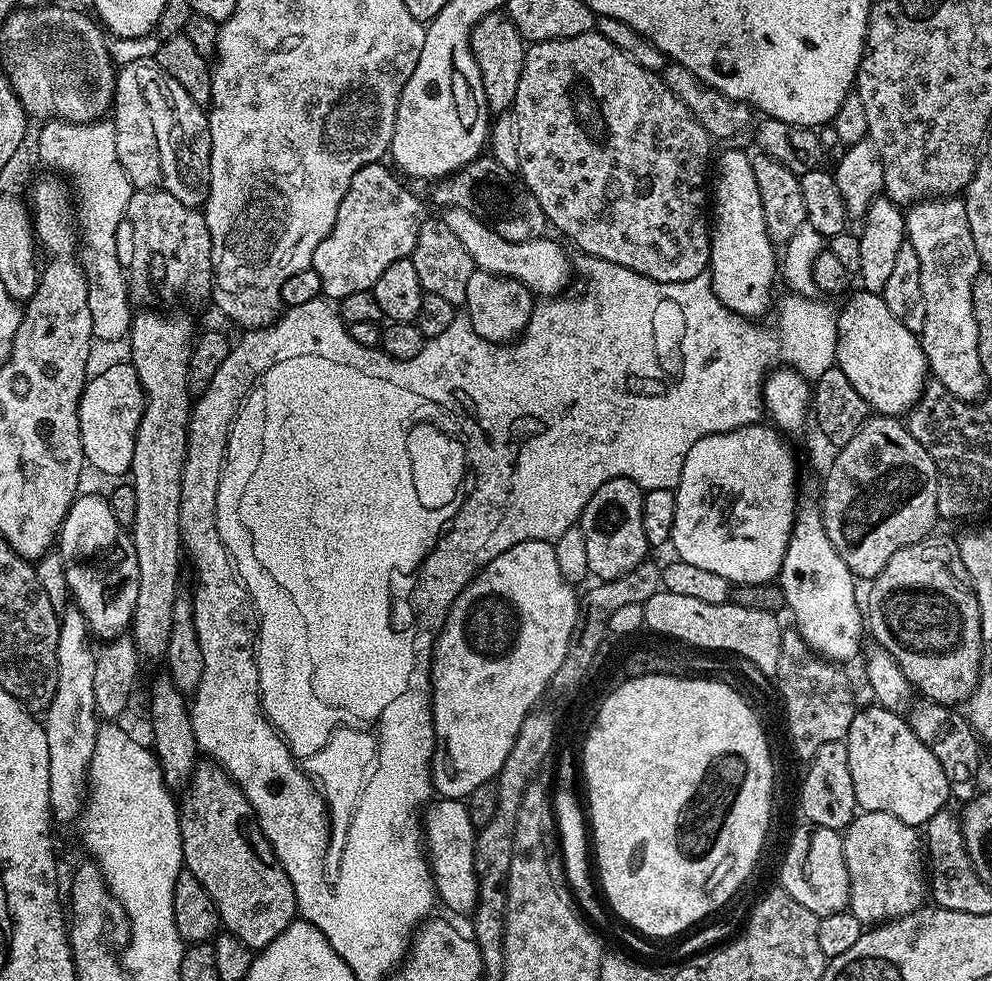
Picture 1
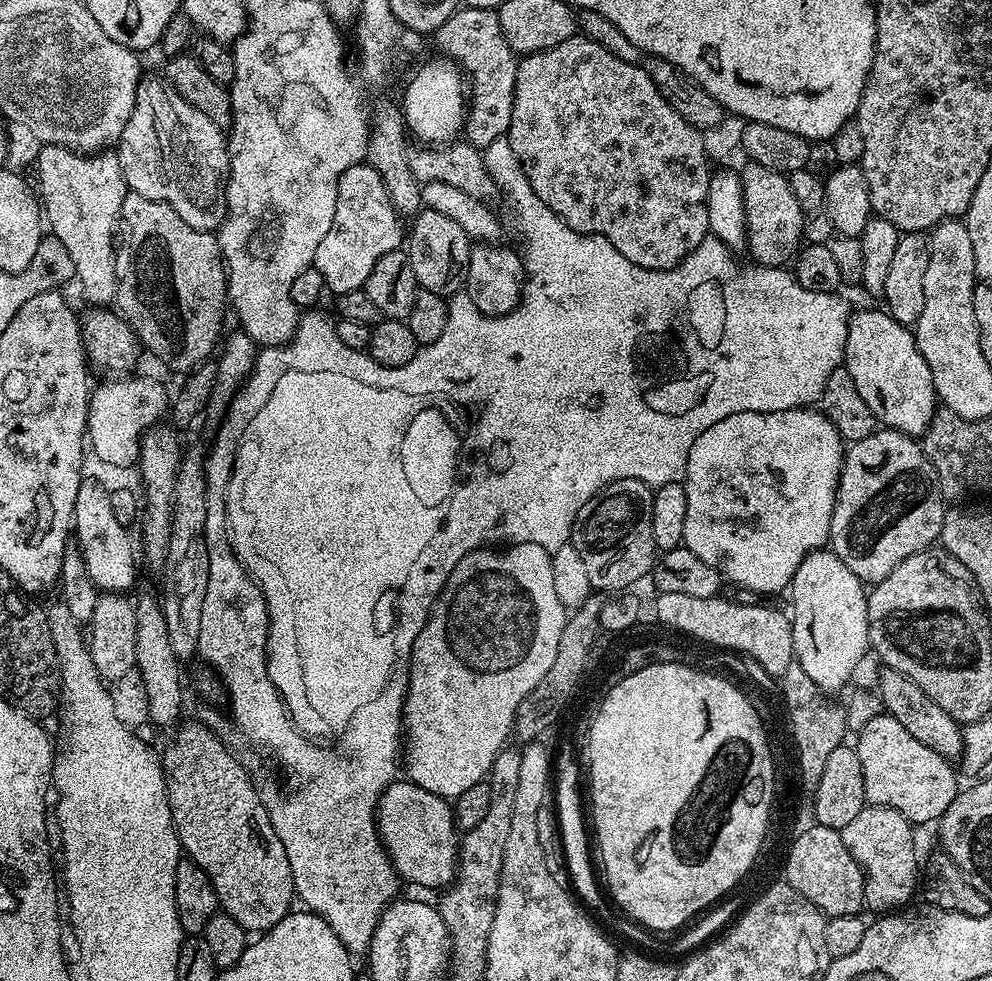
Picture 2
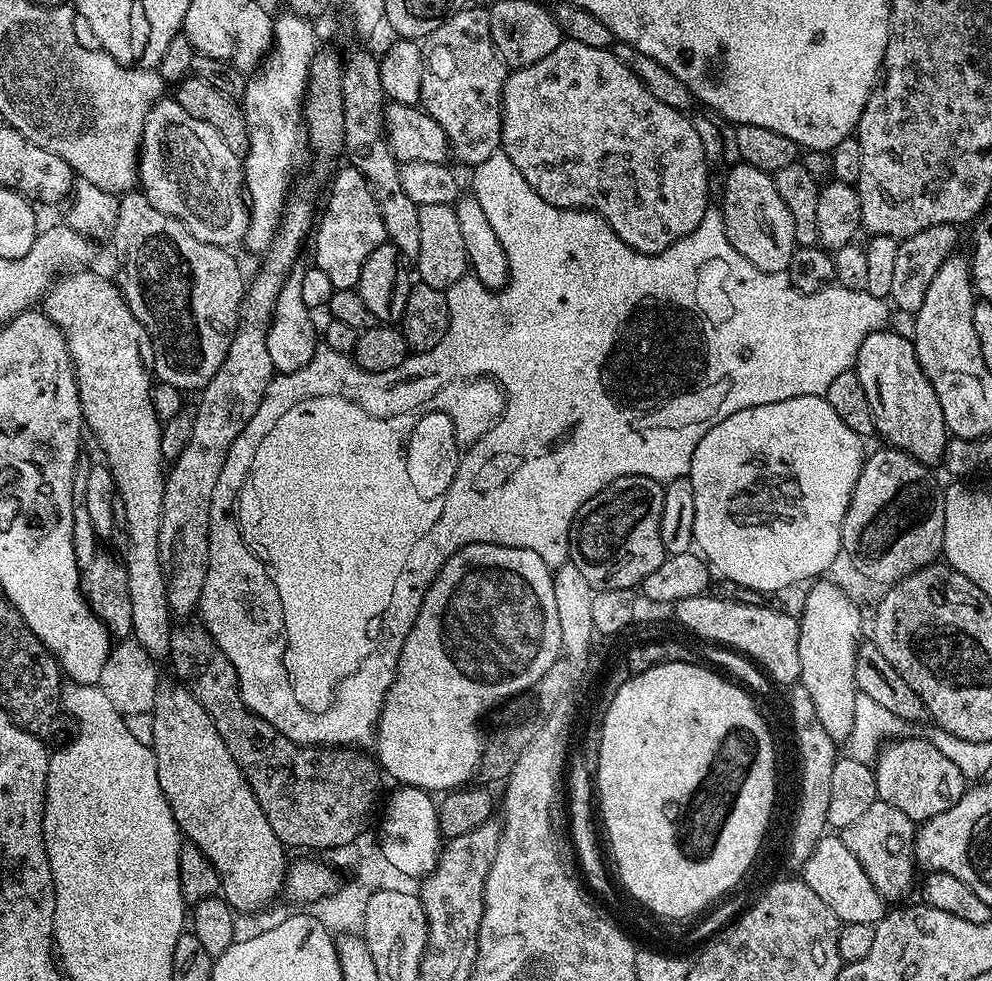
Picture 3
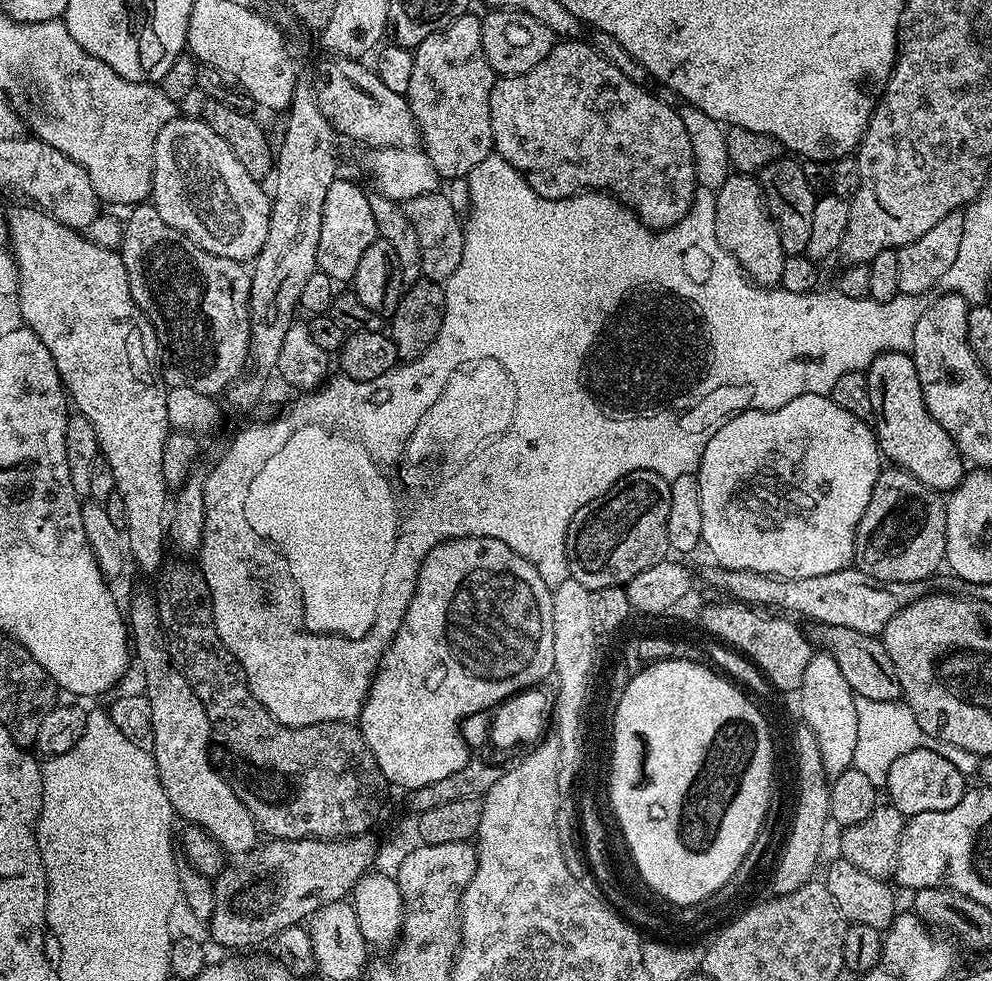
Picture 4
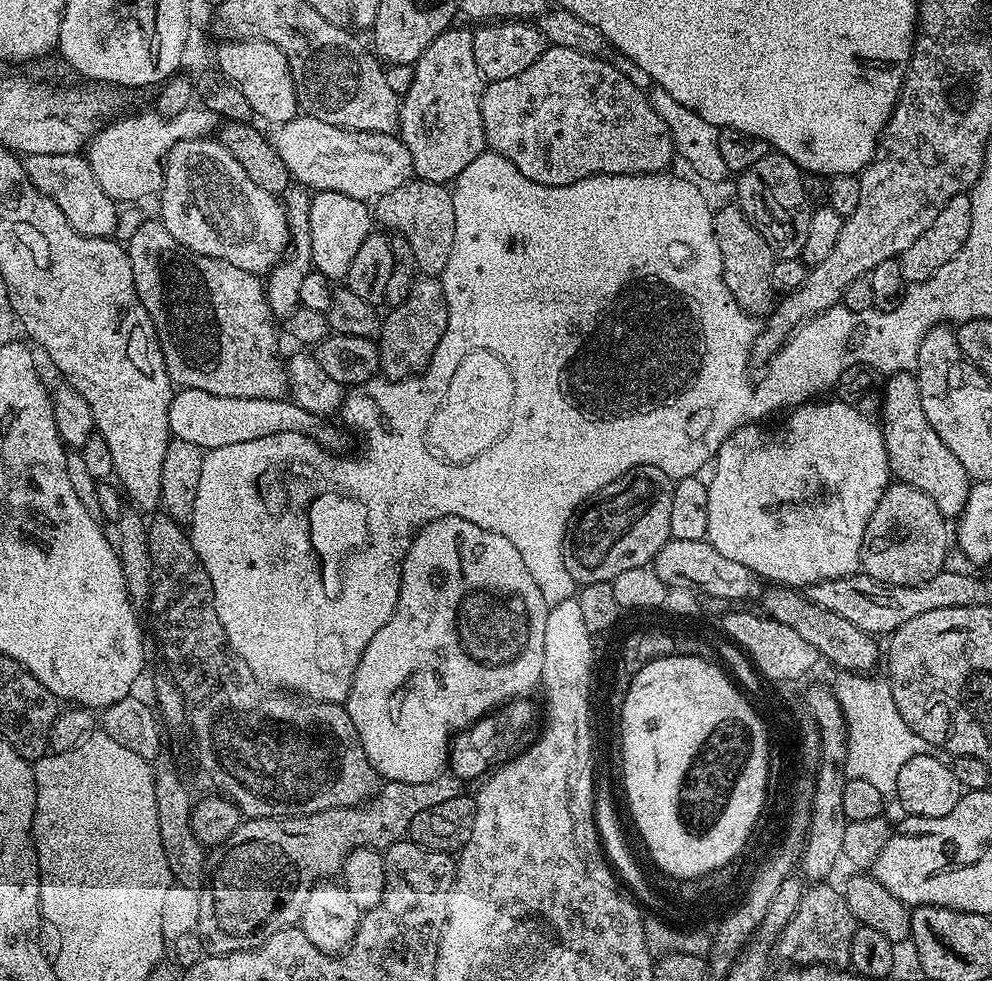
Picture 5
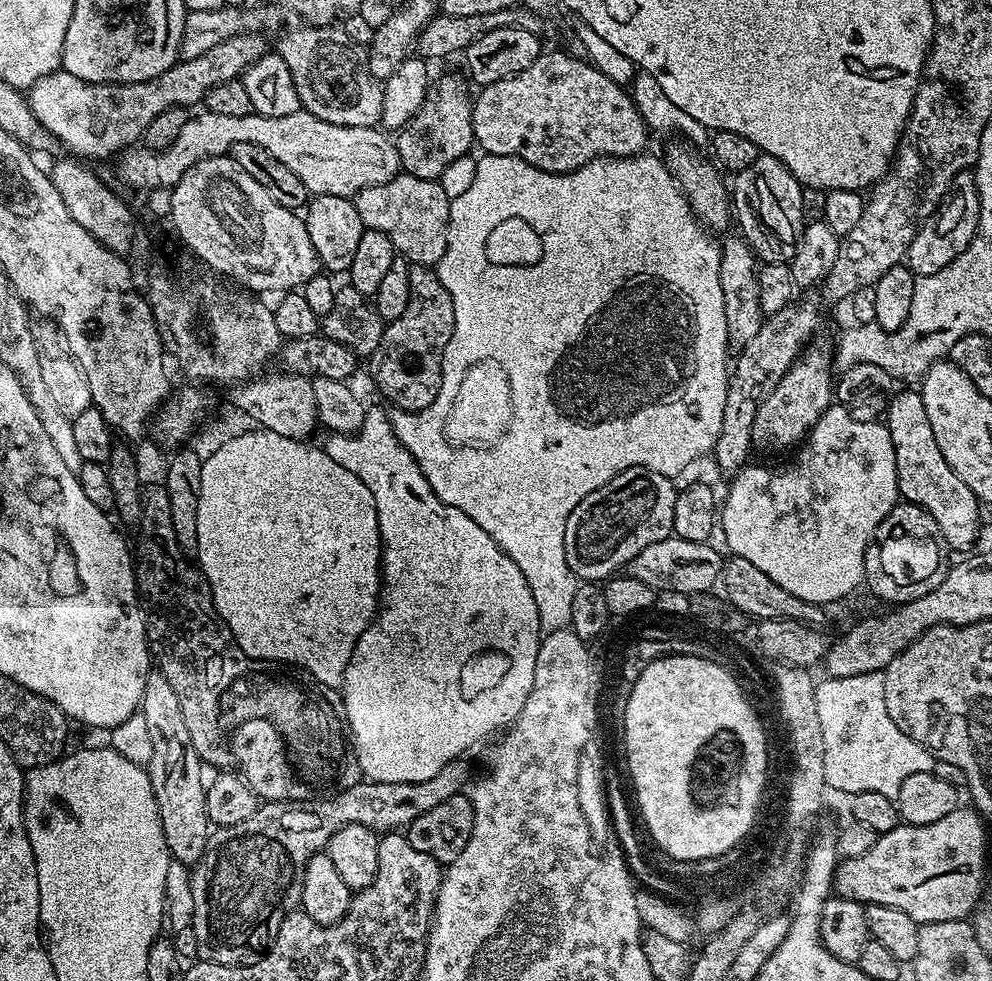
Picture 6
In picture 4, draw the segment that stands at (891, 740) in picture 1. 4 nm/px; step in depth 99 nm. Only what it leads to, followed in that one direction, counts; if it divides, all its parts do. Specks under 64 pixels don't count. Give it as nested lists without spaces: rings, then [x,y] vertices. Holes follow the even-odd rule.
[[[919,748],[910,750],[910,754],[902,754],[894,766],[890,766],[887,799],[904,816],[917,816],[927,812],[941,812],[950,810],[950,806],[958,806],[966,791],[966,778],[951,762],[946,762],[942,754],[934,750]]]

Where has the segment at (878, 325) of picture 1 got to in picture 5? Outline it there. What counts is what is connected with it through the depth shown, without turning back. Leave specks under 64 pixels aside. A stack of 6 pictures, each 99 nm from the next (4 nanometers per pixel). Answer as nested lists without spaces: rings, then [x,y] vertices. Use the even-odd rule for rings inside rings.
[[[893,372],[882,392],[882,431],[888,455],[888,471],[899,483],[922,490],[946,518],[959,518],[966,506],[970,487],[968,471],[950,454],[950,446],[934,434],[934,426],[922,410],[922,394],[912,372]]]

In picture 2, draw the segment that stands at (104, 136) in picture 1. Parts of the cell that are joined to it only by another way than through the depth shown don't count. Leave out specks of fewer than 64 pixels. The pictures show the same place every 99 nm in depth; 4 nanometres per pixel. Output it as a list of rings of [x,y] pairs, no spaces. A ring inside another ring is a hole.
[[[45,144],[41,147],[35,163],[34,171],[40,179],[39,195],[42,197],[42,212],[47,223],[52,223],[51,235],[66,246],[66,254],[74,262],[75,279],[80,280],[80,288],[92,306],[108,306],[115,301],[118,271],[116,272],[116,252],[112,249],[112,231],[118,228],[118,217],[122,202],[130,191],[120,172],[120,160],[115,151],[104,150],[99,154],[73,152],[60,144]]]

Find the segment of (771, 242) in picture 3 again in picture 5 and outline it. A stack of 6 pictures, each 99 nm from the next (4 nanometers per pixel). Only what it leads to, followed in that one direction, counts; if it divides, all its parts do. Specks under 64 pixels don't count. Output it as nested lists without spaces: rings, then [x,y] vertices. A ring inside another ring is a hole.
[[[735,203],[725,208],[715,209],[712,221],[714,234],[718,238],[718,250],[722,250],[722,266],[724,267],[724,281],[730,286],[730,294],[751,316],[767,317],[774,307],[774,266],[778,257],[770,250],[766,238],[746,218],[746,214]]]

